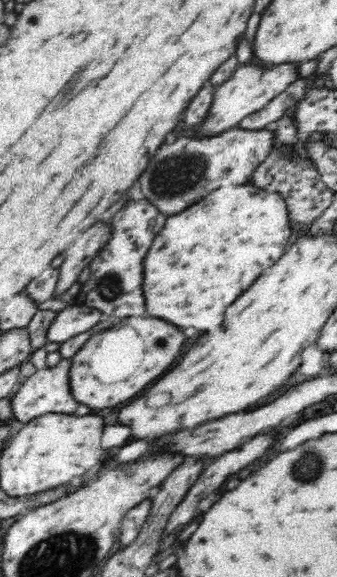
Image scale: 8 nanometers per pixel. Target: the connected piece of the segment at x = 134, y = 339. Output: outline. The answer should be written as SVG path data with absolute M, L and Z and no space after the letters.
M132 316L89 337L71 358L69 385L77 402L91 408L113 408L141 392L153 378L161 378L181 356L185 334L159 318Z

